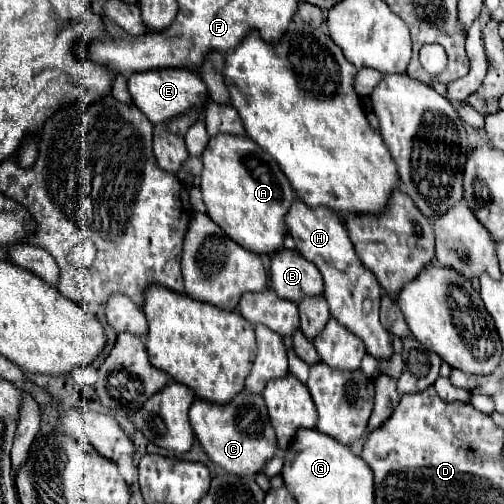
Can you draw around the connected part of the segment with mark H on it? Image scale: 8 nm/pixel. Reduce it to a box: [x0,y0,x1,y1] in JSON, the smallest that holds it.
[287,199,393,361]

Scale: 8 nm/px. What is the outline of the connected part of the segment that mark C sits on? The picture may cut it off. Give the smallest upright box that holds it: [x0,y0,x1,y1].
[189,389,277,477]

